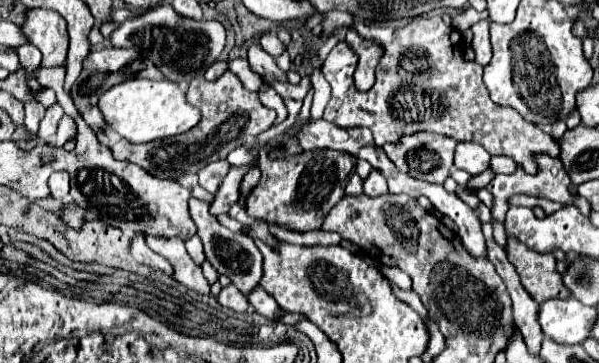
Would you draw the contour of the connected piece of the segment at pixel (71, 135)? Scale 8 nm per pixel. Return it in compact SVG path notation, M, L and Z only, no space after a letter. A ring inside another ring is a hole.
M63 115L63 119L59 121L55 145L57 145L57 147L63 147L67 141L71 141L71 139L75 139L75 137L77 137L77 123L73 121L73 117Z

